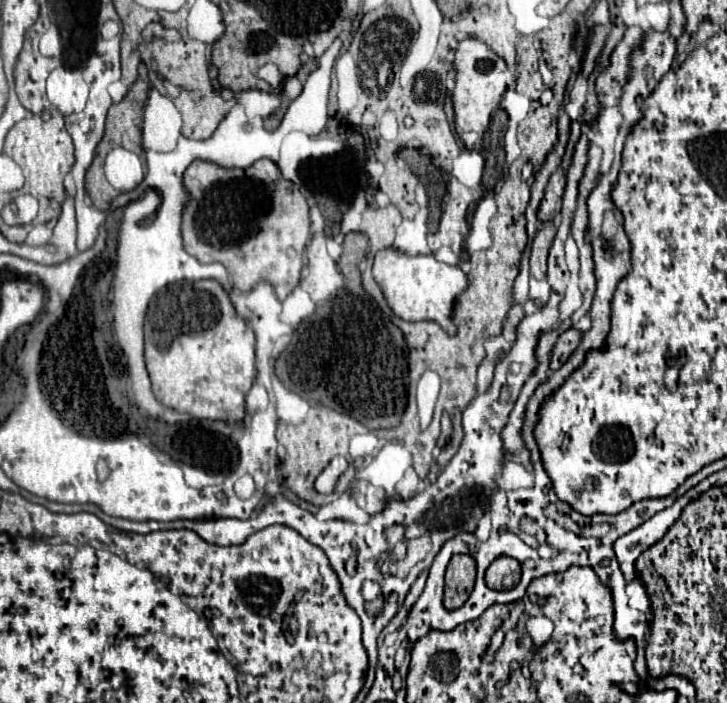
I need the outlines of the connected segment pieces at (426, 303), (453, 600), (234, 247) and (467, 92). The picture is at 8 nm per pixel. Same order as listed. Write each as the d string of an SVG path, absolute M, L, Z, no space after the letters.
M379 250L373 260L373 278L381 286L387 304L393 314L403 320L433 320L447 334L455 334L457 328L451 320L453 302L463 288L467 288L467 276L459 266L437 262L433 256L409 256L399 250Z
M455 554L445 572L445 608L463 606L475 584L475 560L469 554Z
M269 158L257 160L249 168L223 168L207 160L195 160L185 170L183 184L189 194L181 224L183 248L199 262L221 262L227 268L235 288L247 292L257 282L265 280L275 288L277 298L285 300L299 282L305 244L311 238L309 206L299 188L291 180L285 180L277 164Z
M465 38L457 42L455 48L455 88L453 88L453 110L455 110L455 132L461 136L465 132L483 134L489 126L491 114L497 110L503 92L513 82L503 58L499 58L485 42L477 38Z

